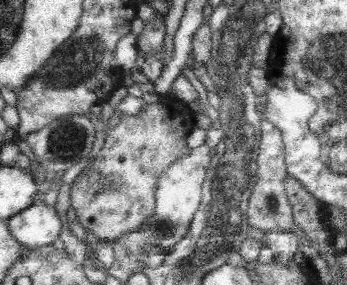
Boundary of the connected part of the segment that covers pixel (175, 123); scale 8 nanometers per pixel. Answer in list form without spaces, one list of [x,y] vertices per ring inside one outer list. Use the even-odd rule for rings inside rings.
[[[164,102],[152,103],[147,105],[147,107],[144,108],[139,115],[124,114],[120,118],[120,122],[114,128],[107,131],[104,147],[94,156],[94,158],[92,158],[92,162],[79,173],[70,186],[71,207],[75,210],[77,216],[76,220],[85,228],[85,230],[89,230],[90,233],[94,234],[101,242],[114,244],[120,239],[123,239],[127,234],[132,234],[140,230],[140,228],[148,222],[148,219],[155,214],[159,178],[163,176],[163,172],[172,163],[175,163],[180,157],[183,157],[192,150],[192,148],[188,148],[188,144],[186,144],[186,136],[188,136],[188,134],[190,134],[190,130],[195,127],[193,121],[194,112],[195,109],[191,108],[191,110],[188,110],[188,108],[186,108],[186,103],[184,102],[183,104],[172,104],[172,108],[170,108],[170,104],[168,106],[168,104]],[[109,182],[117,182],[118,188],[116,188],[116,190],[106,190]]]

